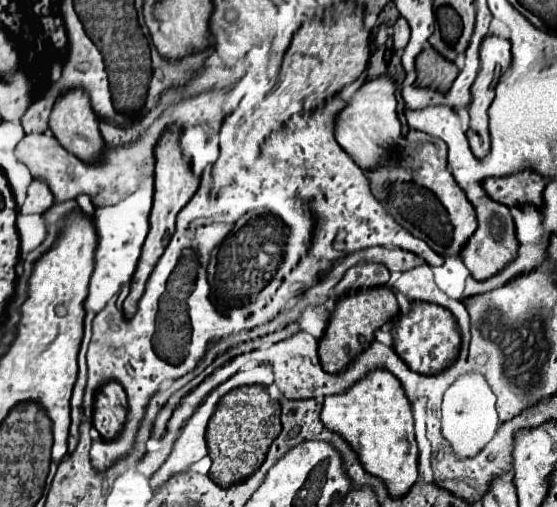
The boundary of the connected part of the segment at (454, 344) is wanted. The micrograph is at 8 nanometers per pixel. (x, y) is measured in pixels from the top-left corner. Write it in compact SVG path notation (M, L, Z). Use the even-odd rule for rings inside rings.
M412 303L412 311L408 315L398 315L392 321L392 337L394 349L400 359L420 375L438 375L442 369L450 367L460 353L460 335L454 315L440 305L430 303Z

